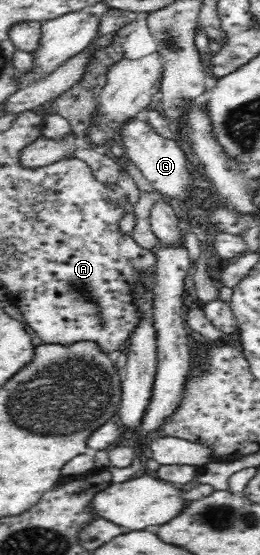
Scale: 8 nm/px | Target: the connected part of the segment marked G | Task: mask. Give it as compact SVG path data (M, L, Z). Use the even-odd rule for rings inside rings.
M138 117L129 118L119 126L120 138L122 138L122 146L128 154L130 161L144 175L144 178L150 181L150 184L160 194L168 198L190 198L192 192L192 182L188 174L188 166L186 166L186 153L183 148L161 134L158 134L154 127L148 122Z

